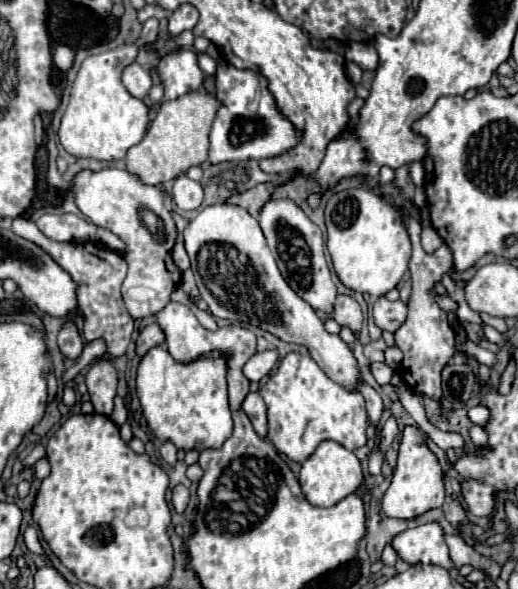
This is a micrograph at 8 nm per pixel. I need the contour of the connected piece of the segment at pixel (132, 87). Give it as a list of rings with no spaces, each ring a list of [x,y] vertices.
[[[132,63],[124,69],[122,73],[122,83],[124,87],[128,89],[128,93],[136,99],[146,99],[148,93],[150,93],[150,87],[152,87],[152,75],[148,69],[142,69],[140,65]]]

